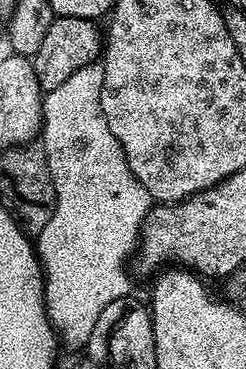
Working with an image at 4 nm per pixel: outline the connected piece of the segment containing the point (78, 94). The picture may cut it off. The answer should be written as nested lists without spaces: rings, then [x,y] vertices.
[[[94,62],[78,69],[78,73],[62,81],[58,89],[43,96],[42,146],[54,181],[56,208],[54,217],[46,221],[46,229],[42,229],[34,246],[44,273],[44,307],[48,310],[48,319],[59,342],[76,352],[90,341],[90,333],[94,333],[102,309],[106,309],[110,301],[127,299],[133,294],[128,263],[130,267],[130,260],[140,242],[144,219],[154,206],[152,195],[146,193],[142,181],[134,177],[122,145],[114,133],[110,133],[110,125],[106,125],[102,111],[103,85],[103,66]]]

